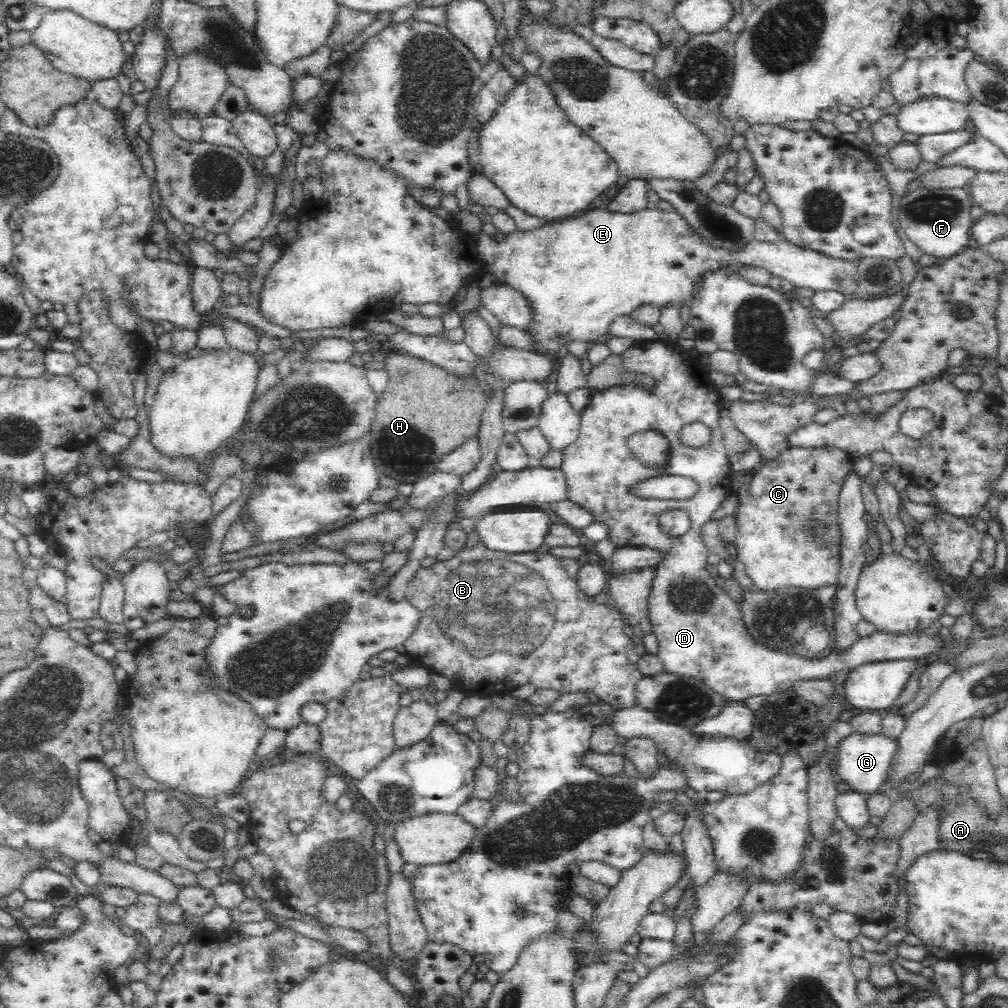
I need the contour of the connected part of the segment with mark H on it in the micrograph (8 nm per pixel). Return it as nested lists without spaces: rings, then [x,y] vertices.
[[[396,351],[384,362],[389,376],[387,387],[377,399],[367,440],[380,474],[410,482],[414,476],[426,477],[434,470],[434,462],[478,434],[486,397],[474,373],[451,373],[427,360]]]

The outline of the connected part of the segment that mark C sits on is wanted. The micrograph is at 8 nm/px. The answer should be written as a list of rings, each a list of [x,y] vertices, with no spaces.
[[[787,448],[779,454],[774,460],[768,460],[756,472],[753,472],[752,479],[747,480],[736,490],[739,496],[739,503],[736,512],[733,514],[736,521],[736,536],[734,546],[737,549],[736,558],[745,564],[745,571],[752,579],[755,589],[761,589],[765,592],[794,586],[796,588],[820,588],[820,586],[835,585],[838,580],[838,568],[840,568],[840,538],[837,523],[837,506],[839,505],[839,496],[846,478],[854,471],[854,456],[849,455],[838,448]]]

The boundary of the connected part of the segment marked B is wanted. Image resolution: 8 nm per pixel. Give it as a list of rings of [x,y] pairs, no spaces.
[[[482,542],[474,544],[472,548],[459,551],[456,556],[446,562],[436,562],[430,568],[420,567],[414,574],[414,578],[408,582],[404,592],[404,603],[415,607],[422,616],[418,629],[403,642],[406,654],[411,660],[416,660],[422,667],[431,670],[443,677],[448,678],[457,690],[462,691],[466,696],[482,697],[493,694],[509,694],[514,688],[522,685],[532,684],[536,689],[551,689],[560,694],[566,692],[594,692],[600,701],[610,704],[614,710],[630,708],[637,705],[635,689],[637,683],[643,678],[643,673],[638,668],[638,660],[641,657],[637,646],[632,643],[628,635],[624,633],[625,625],[622,623],[622,615],[611,603],[607,605],[598,604],[598,600],[584,595],[578,590],[577,576],[580,565],[577,560],[562,559],[552,556],[550,553],[526,552],[520,555],[494,551],[487,548]]]

